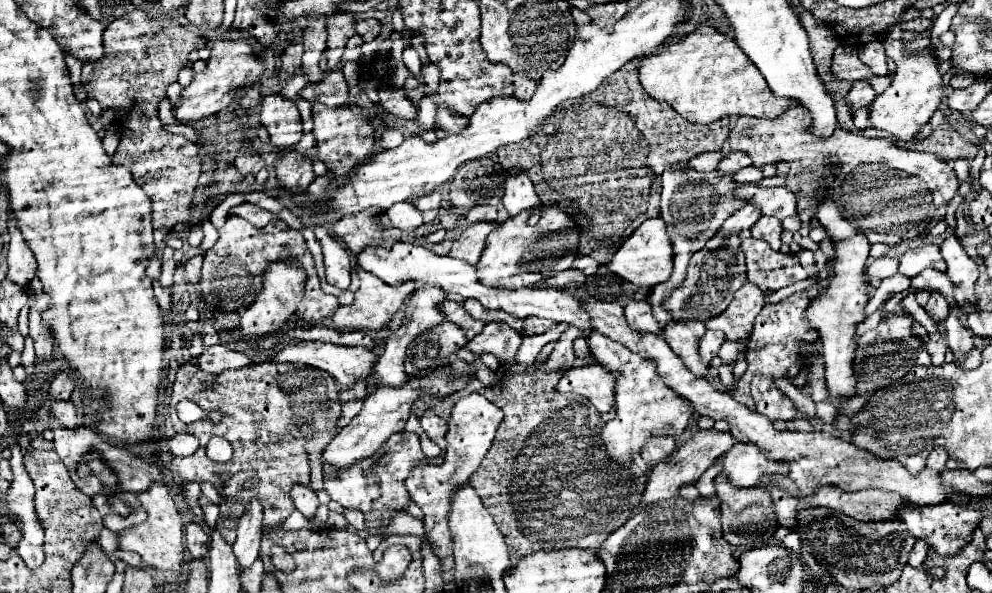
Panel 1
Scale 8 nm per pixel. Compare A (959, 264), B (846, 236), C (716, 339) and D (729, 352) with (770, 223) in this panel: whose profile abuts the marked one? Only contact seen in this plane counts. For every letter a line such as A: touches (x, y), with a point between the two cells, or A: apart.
A: apart
B: apart
C: apart
D: apart

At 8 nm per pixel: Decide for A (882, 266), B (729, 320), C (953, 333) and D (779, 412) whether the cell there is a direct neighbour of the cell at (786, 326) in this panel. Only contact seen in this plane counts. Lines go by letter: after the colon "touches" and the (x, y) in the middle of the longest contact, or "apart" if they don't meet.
A: apart
B: touches (753, 324)
C: apart
D: touches (750, 388)

